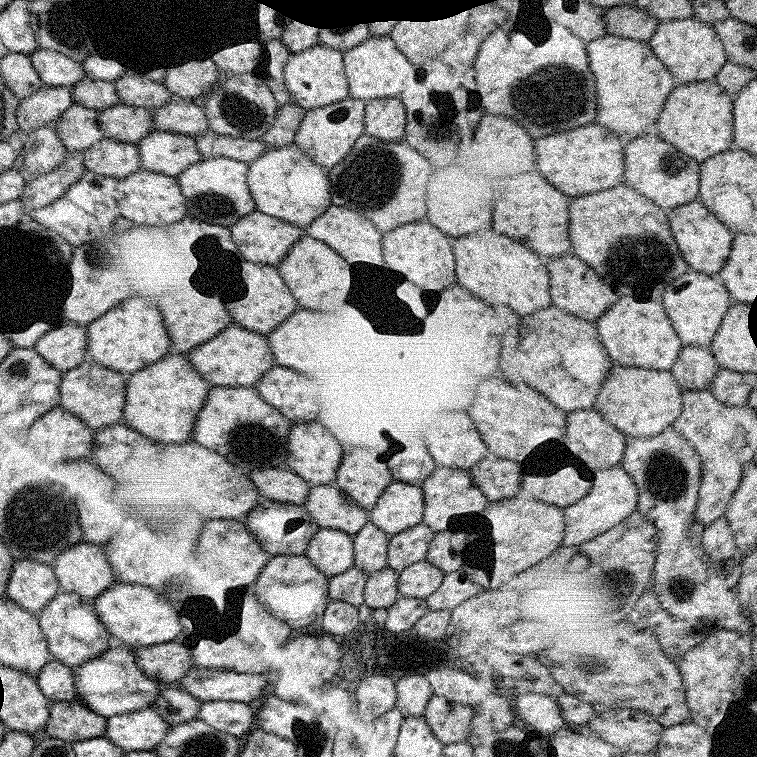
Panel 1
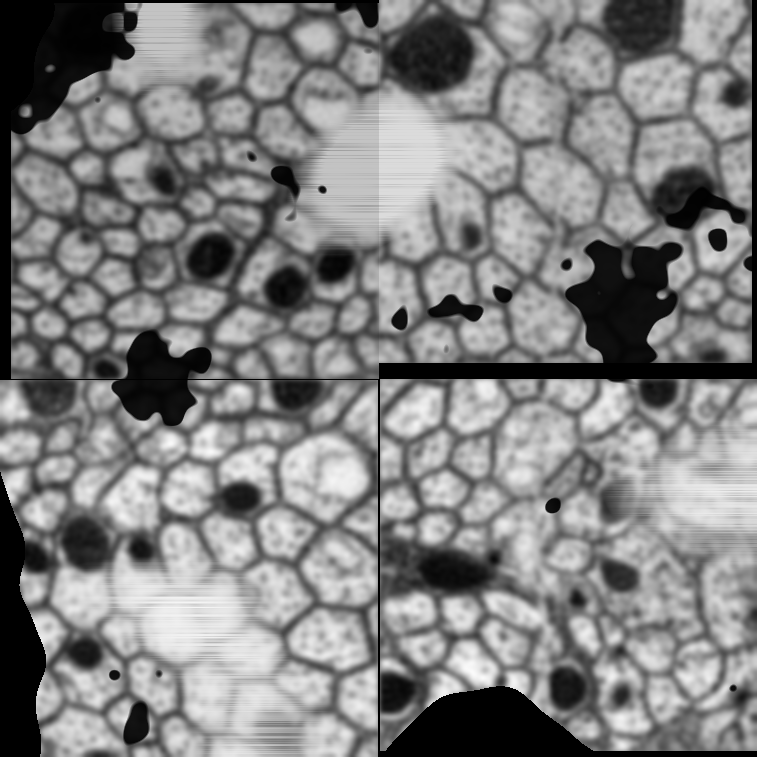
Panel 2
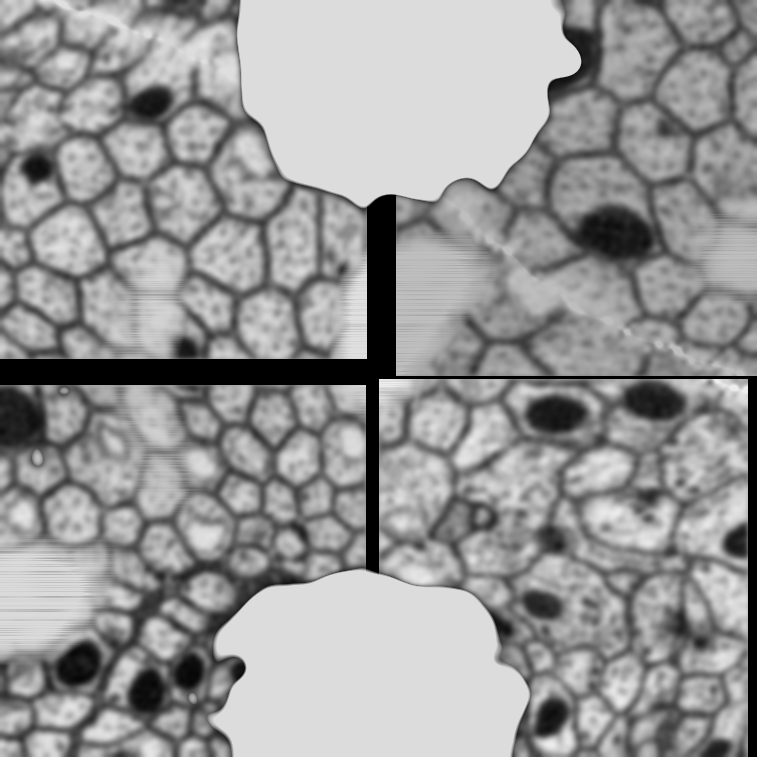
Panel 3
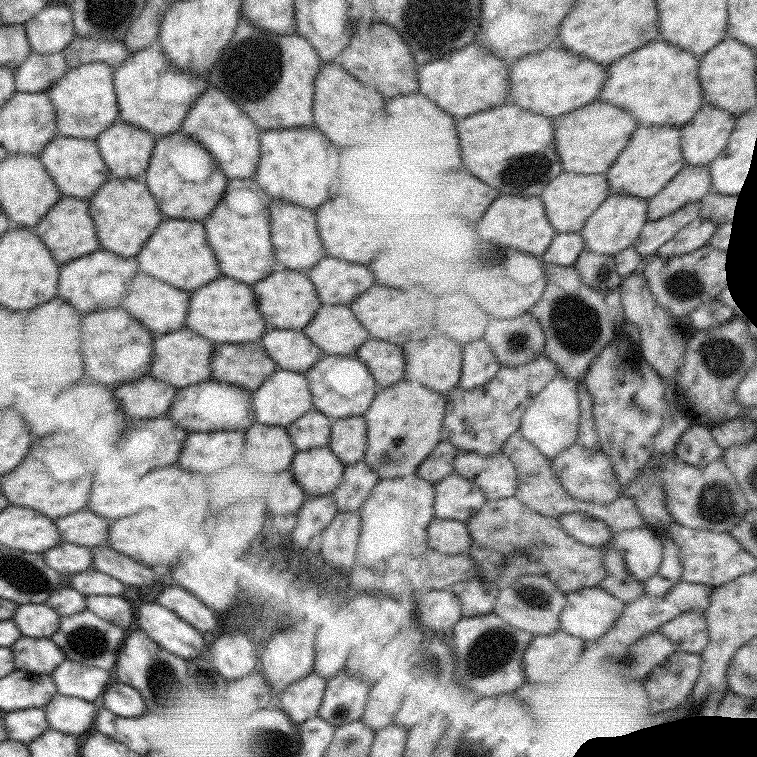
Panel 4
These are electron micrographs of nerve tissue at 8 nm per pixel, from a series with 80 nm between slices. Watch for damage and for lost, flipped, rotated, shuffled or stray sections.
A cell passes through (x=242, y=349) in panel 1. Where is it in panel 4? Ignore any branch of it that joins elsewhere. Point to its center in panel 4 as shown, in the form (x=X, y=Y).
(x=96, y=281)

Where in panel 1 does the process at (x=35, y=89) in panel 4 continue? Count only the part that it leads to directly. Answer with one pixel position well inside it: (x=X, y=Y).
(x=168, y=151)

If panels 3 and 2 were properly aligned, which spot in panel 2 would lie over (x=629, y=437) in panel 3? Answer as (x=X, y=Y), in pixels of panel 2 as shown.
(x=698, y=408)

